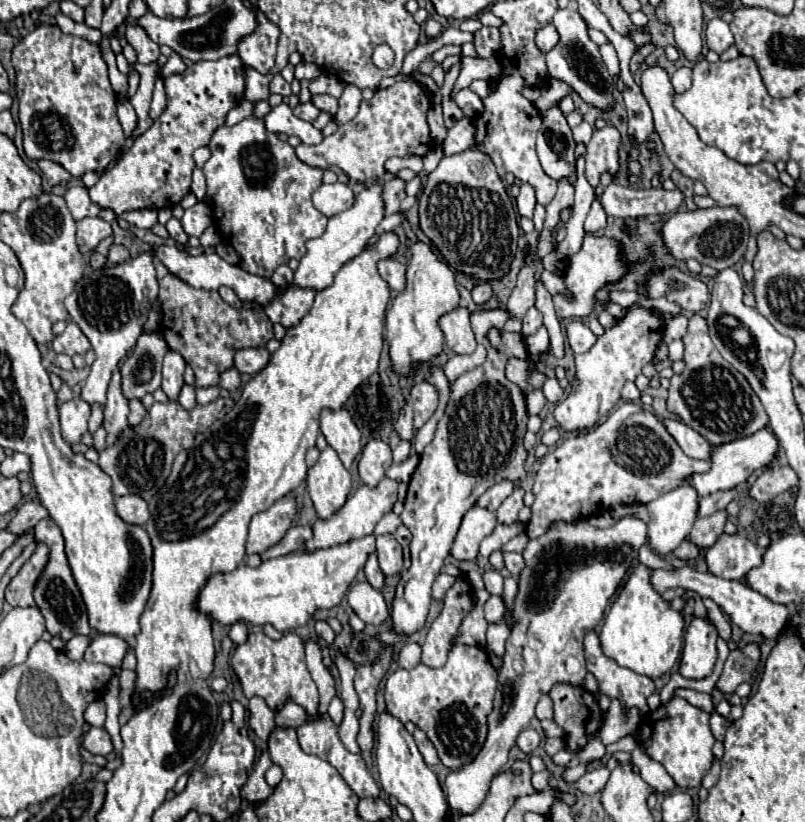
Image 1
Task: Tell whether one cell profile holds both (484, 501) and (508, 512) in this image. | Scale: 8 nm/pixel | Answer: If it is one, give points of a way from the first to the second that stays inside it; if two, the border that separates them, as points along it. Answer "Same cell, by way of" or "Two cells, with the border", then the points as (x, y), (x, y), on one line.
Two cells, with the border (495, 512), (500, 508), (502, 501), (504, 501), (506, 497), (509, 497), (511, 495), (511, 492), (513, 492), (514, 487), (516, 485)

